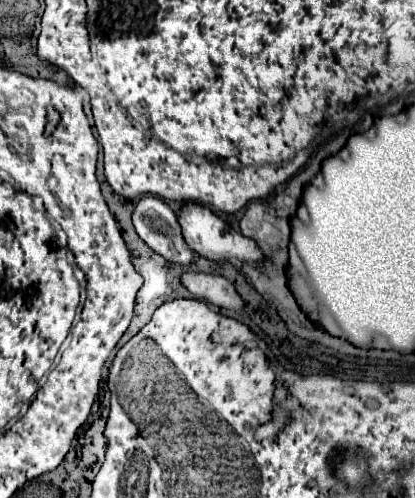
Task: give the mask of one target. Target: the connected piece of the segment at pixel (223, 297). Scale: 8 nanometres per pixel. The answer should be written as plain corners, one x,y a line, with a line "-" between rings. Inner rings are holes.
187,270
181,274
179,280
197,300
205,300
209,304
229,308
229,310
243,310
245,308
245,302
235,292
233,284
221,276

